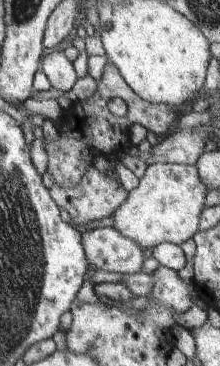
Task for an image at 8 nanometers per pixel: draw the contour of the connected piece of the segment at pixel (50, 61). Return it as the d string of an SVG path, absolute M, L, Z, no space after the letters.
M63 47L47 50L42 59L41 68L53 88L67 93L75 87L75 83L79 81L79 75L77 75L71 59L63 52Z

